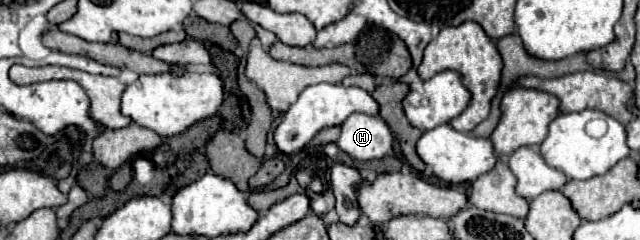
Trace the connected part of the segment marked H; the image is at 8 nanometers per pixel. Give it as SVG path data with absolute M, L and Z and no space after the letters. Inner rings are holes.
M351 114L341 124L337 146L355 160L375 160L391 154L393 134L381 116Z

